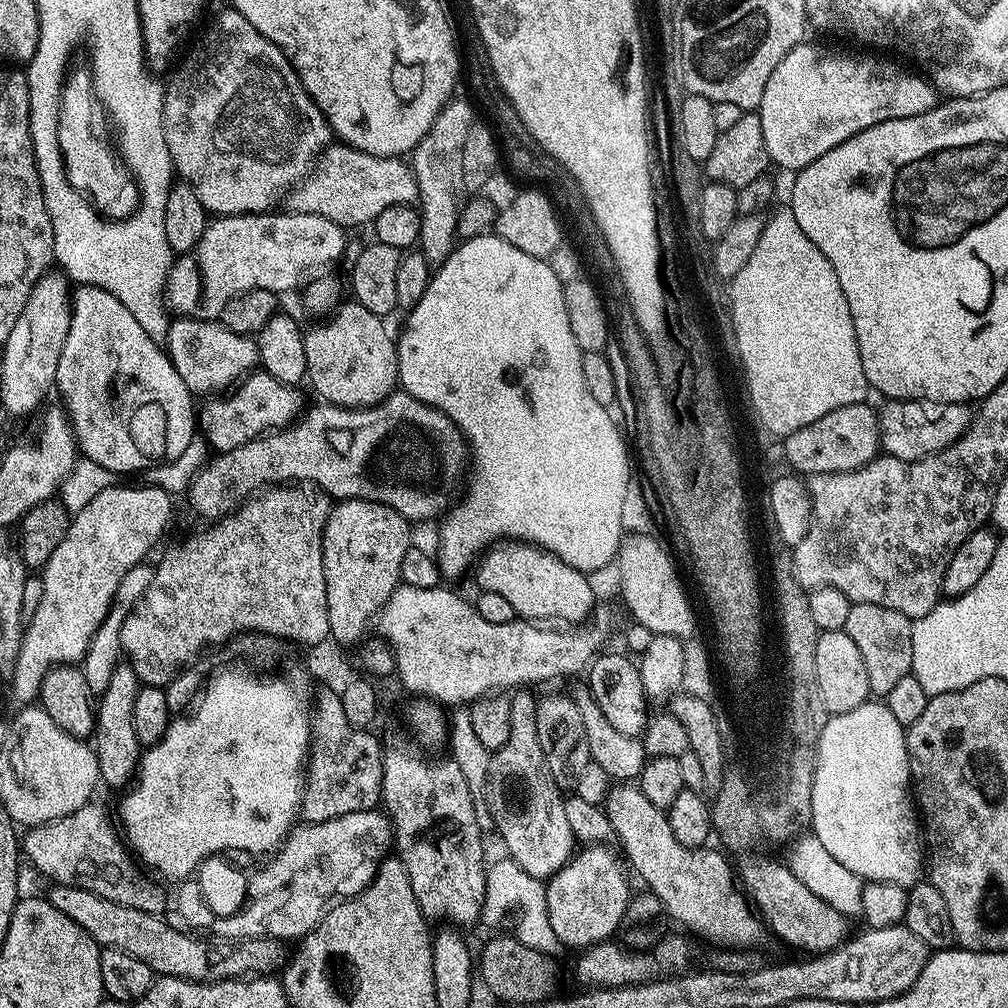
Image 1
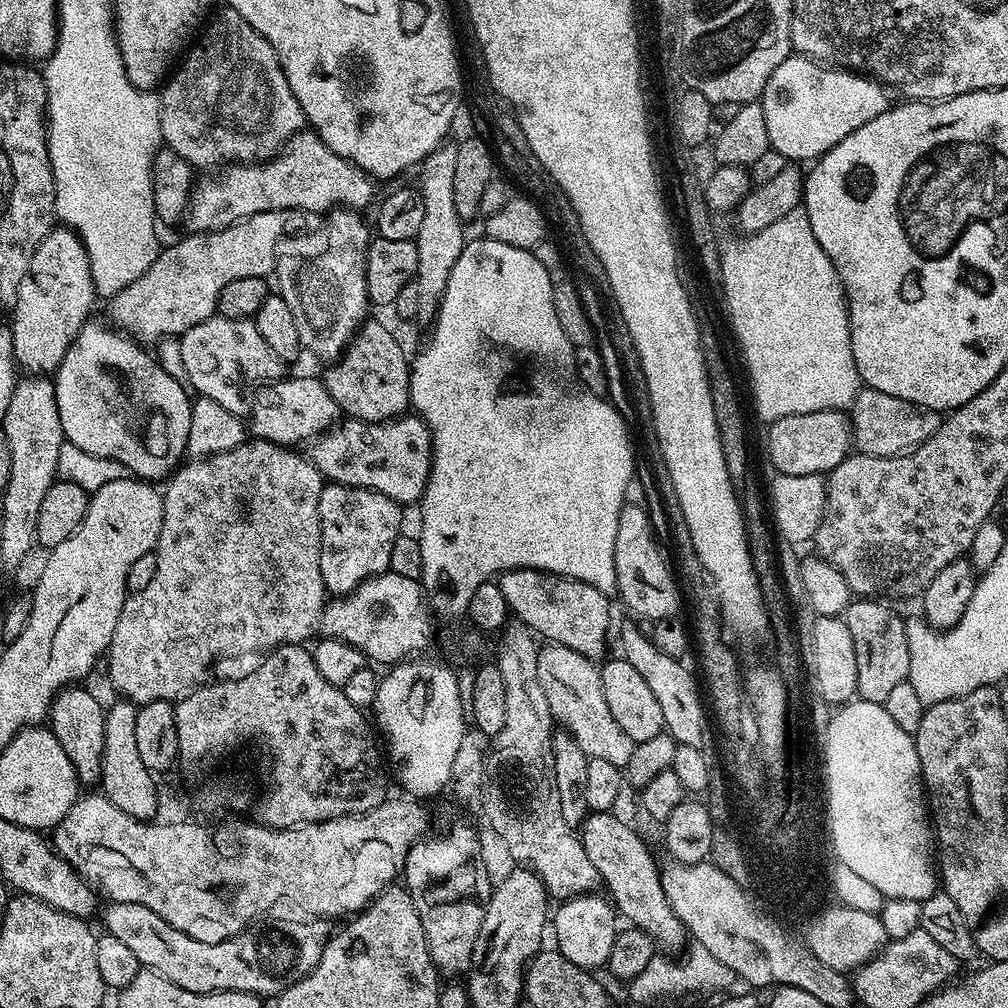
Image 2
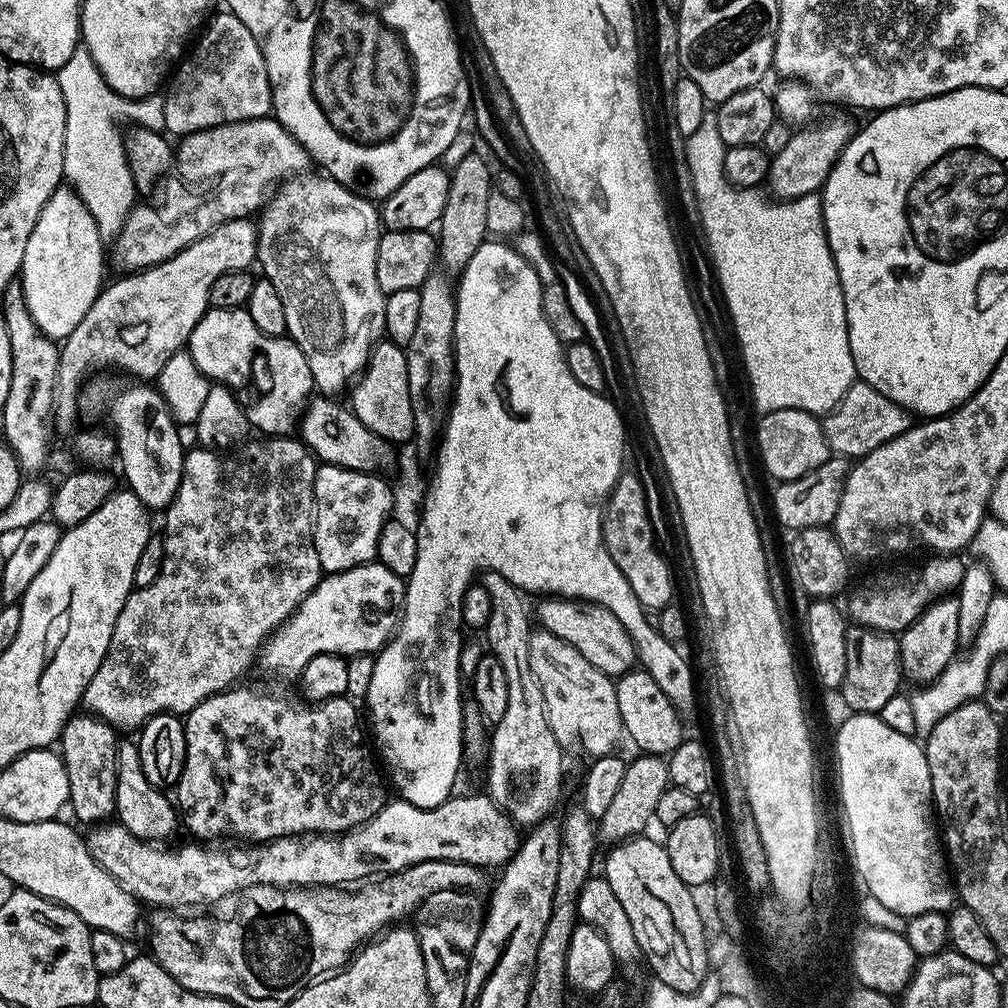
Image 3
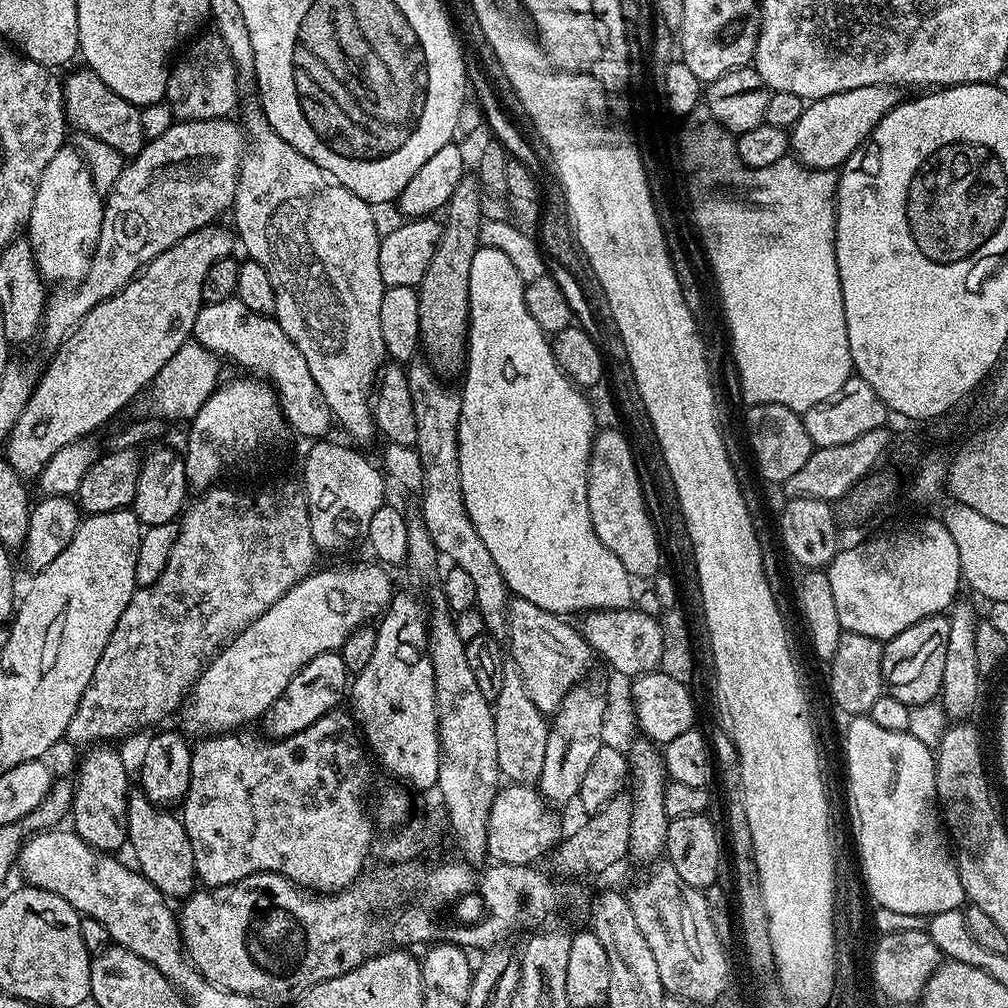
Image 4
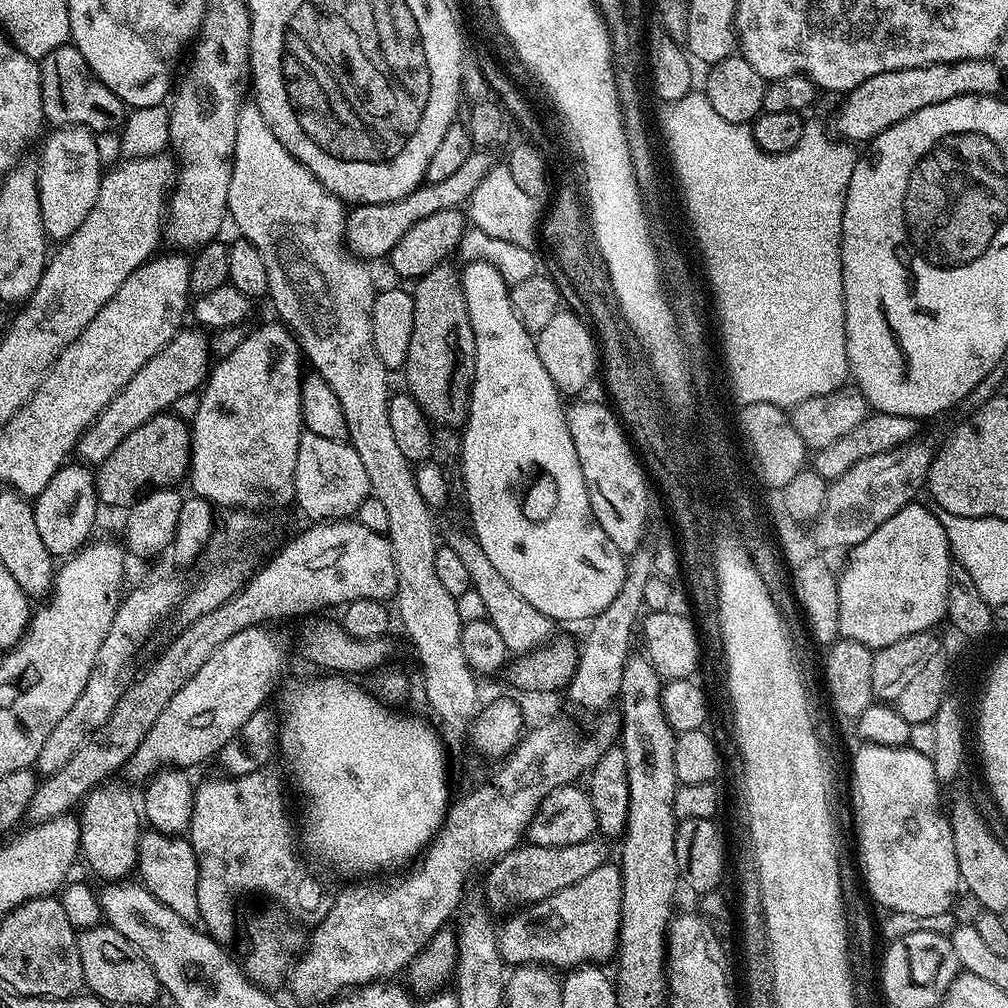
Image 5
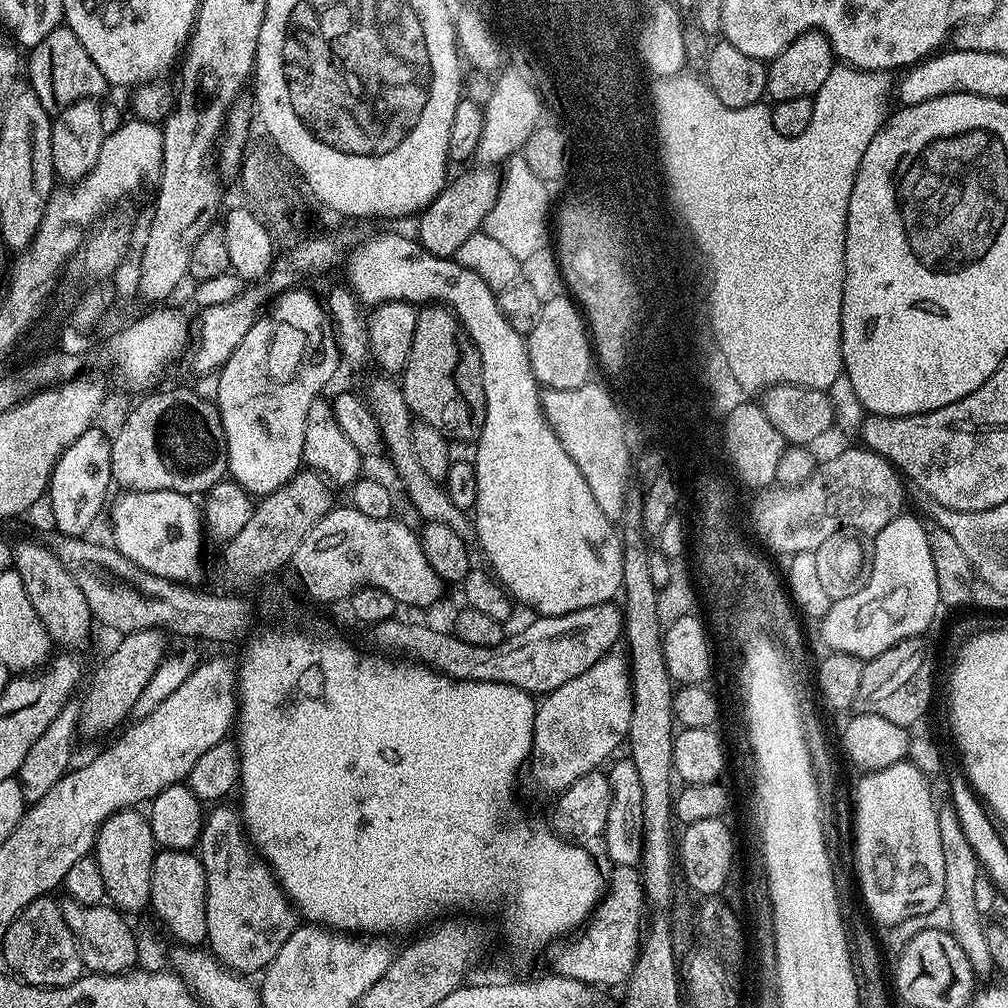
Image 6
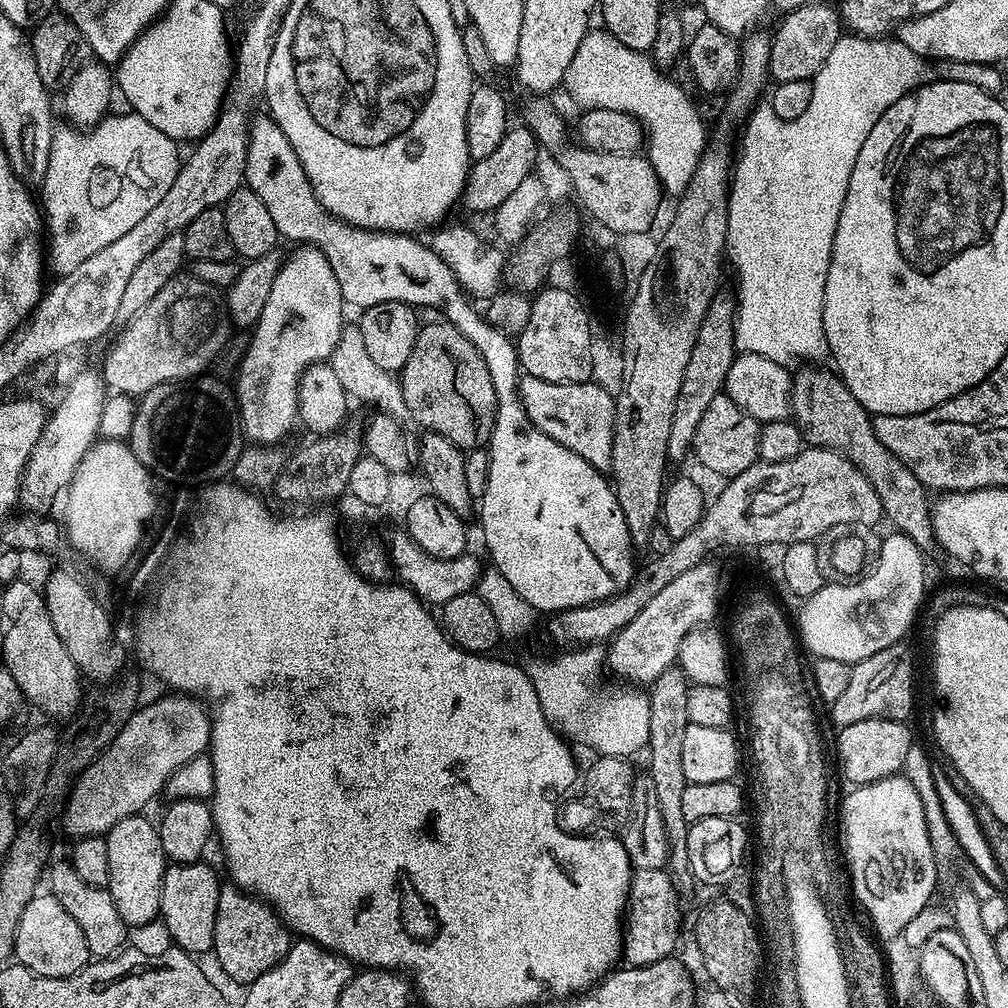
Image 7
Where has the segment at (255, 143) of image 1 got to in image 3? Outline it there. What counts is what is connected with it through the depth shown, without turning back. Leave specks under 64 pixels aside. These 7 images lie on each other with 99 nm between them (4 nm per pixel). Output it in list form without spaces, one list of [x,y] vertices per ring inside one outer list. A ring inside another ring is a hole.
[[[213,15],[207,21],[206,27],[199,33],[200,41],[198,36],[191,45],[192,53],[190,48],[187,55],[175,65],[176,73],[173,76],[171,73],[167,81],[162,96],[163,131],[173,137],[183,138],[198,130],[210,130],[243,120],[257,120],[272,112],[270,78],[266,74],[266,62],[254,34],[242,26],[237,16],[223,15]]]

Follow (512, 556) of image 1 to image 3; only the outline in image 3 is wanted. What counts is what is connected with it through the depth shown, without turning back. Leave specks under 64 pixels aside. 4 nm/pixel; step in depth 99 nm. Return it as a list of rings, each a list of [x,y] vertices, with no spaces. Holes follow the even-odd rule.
[[[545,595],[541,600],[544,601],[534,608],[534,620],[541,629],[574,646],[591,666],[596,666],[608,676],[619,678],[624,673],[633,671],[637,663],[634,642],[630,634],[626,634],[626,626],[622,626],[622,622],[618,622],[618,618],[614,618],[606,606],[563,596]]]

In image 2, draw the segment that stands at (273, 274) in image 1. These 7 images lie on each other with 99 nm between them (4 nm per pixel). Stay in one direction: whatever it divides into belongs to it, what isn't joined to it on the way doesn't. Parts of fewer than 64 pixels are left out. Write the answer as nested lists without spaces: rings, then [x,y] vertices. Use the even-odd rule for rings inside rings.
[[[259,212],[213,232],[192,232],[169,248],[161,247],[150,270],[138,282],[111,297],[107,319],[144,346],[183,336],[186,330],[198,326],[198,322],[217,315],[218,294],[234,278],[273,275],[276,248],[285,235],[284,219],[283,212]]]

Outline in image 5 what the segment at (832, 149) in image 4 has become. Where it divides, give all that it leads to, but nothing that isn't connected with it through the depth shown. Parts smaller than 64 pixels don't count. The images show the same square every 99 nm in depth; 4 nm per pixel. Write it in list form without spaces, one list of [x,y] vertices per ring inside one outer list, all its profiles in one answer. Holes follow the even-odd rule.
[[[992,58],[914,66],[874,74],[874,78],[866,78],[862,86],[841,99],[844,101],[836,112],[835,135],[848,142],[871,142],[875,136],[882,134],[882,130],[894,126],[894,122],[902,122],[902,118],[910,118],[910,114],[926,106],[938,106],[938,102],[950,102],[950,98],[959,96],[996,96],[1000,88],[1000,75],[1002,69]]]

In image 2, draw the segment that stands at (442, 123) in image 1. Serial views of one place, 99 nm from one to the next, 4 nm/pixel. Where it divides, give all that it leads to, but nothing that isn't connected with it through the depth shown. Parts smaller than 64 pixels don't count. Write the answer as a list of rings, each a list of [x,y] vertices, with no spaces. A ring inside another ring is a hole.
[[[445,142],[420,161],[420,184],[418,191],[422,198],[422,227],[418,229],[415,242],[418,246],[418,270],[414,283],[418,286],[418,314],[416,320],[435,321],[436,311],[440,309],[442,298],[446,294],[446,282],[450,282],[450,270],[458,262],[466,243],[465,225],[454,206],[454,162],[456,144]]]

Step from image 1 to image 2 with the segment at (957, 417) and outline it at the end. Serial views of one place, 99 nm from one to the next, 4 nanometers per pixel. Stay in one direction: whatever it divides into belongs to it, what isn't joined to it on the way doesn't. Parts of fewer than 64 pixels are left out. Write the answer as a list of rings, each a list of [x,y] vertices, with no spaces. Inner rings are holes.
[[[864,386],[850,405],[852,443],[855,451],[862,456],[901,456],[926,442],[926,438],[938,430],[941,419],[941,413],[926,406],[918,406],[914,402],[894,398],[894,394],[882,394],[882,390]]]

